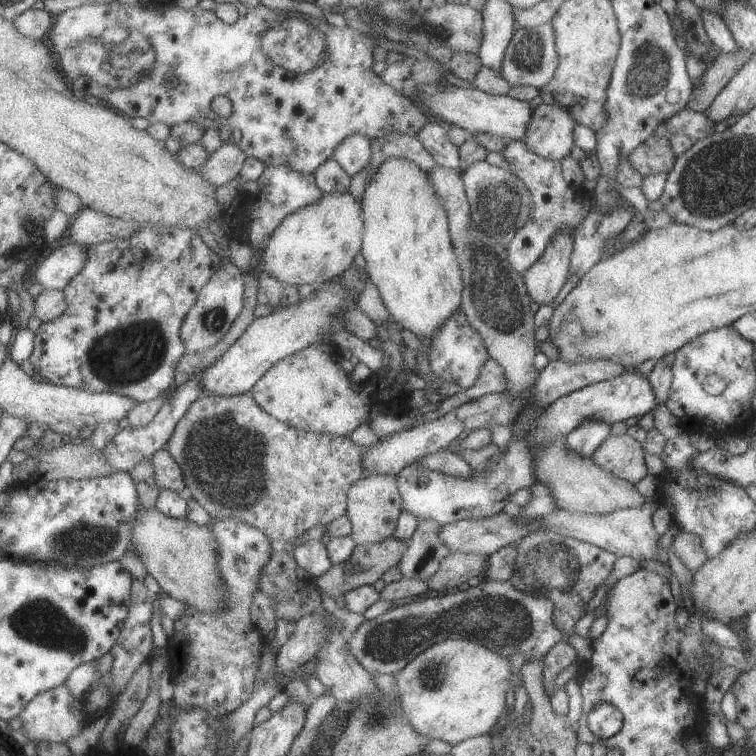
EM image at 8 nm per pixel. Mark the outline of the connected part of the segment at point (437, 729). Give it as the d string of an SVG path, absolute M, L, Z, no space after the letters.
M471 638L429 646L393 676L412 728L431 740L445 740L451 745L489 733L507 709L506 696L516 685L508 658Z

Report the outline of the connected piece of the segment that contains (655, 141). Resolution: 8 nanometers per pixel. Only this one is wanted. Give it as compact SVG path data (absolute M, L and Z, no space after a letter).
M652 135L637 146L628 159L643 177L647 177L660 172L668 174L674 168L677 156L672 152L669 137L656 138Z

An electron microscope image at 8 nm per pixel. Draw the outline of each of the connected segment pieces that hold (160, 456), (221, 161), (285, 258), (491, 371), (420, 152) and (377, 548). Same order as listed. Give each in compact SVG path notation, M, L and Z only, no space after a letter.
M169 447L159 450L152 462L156 466L156 476L160 488L175 490L181 495L188 493L188 483L186 482L184 470L178 464L178 460L174 458Z
M225 144L212 155L206 166L202 166L202 174L214 186L220 188L222 184L228 184L228 182L240 178L249 157L244 145Z
M330 192L312 206L298 210L282 222L266 243L266 271L294 286L322 286L351 268L354 258L362 252L366 226L363 206L346 192Z
M490 359L480 370L480 378L473 387L468 387L464 392L452 395L442 402L442 408L438 408L436 414L432 414L432 418L440 418L446 412L450 412L453 408L459 407L461 404L477 399L482 395L490 393L506 393L506 378L503 368L494 360Z
M391 132L382 138L372 138L372 158L370 159L370 170L366 182L370 182L375 170L388 158L406 158L414 162L424 171L432 172L436 162L422 142L416 136L404 134L404 132Z
M394 536L388 538L387 541L378 544L356 545L354 552L347 557L344 562L333 564L333 567L317 579L320 591L328 594L334 599L336 596L344 595L349 590L358 588L359 586L372 585L374 582L383 577L383 574L399 566L400 560L404 556L404 551L408 548L408 542L402 542Z

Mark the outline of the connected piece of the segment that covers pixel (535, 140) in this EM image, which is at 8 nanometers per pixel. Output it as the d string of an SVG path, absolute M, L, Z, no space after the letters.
M541 102L533 110L524 144L542 158L561 161L572 152L576 123L562 106Z

